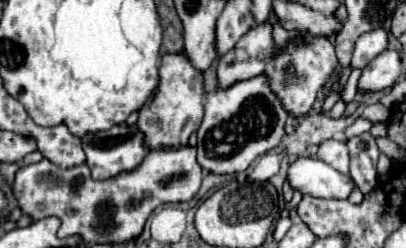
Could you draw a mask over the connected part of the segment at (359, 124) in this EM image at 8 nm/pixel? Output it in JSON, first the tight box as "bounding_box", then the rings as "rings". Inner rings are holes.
{"bounding_box":[347,118,373,138],"rings":[[[357,118],[349,128],[347,128],[347,138],[351,136],[357,136],[357,134],[363,134],[365,130],[371,130],[373,122],[369,122],[367,118]]]}

